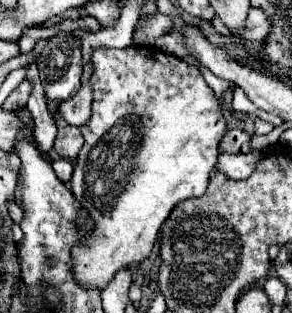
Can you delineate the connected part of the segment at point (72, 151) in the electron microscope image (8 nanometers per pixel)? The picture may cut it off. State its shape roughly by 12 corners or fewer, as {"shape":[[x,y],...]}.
{"shape":[[48,102],[54,114],[58,136],[54,150],[62,158],[74,160],[84,138],[80,128],[66,124],[56,114],[60,102]]}

